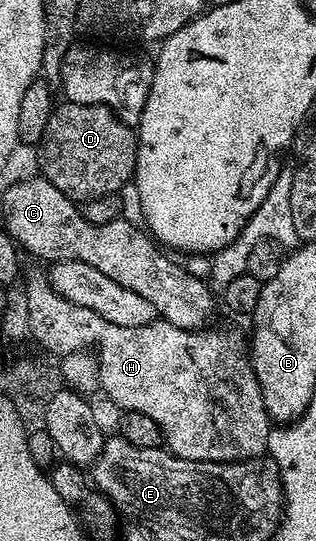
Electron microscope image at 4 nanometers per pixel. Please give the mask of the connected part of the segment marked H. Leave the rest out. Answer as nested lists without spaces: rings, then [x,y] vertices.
[[[45,275],[25,277],[24,283],[28,298],[29,335],[32,339],[40,347],[55,352],[58,358],[70,352],[92,350],[98,359],[101,391],[106,391],[107,398],[119,404],[119,409],[148,414],[148,418],[160,426],[165,447],[172,455],[185,460],[237,464],[253,462],[266,452],[272,421],[260,394],[254,365],[250,363],[247,349],[243,341],[242,344],[238,341],[236,333],[221,332],[215,326],[191,330],[172,326],[161,318],[135,328],[116,326],[100,314],[65,300]]]

